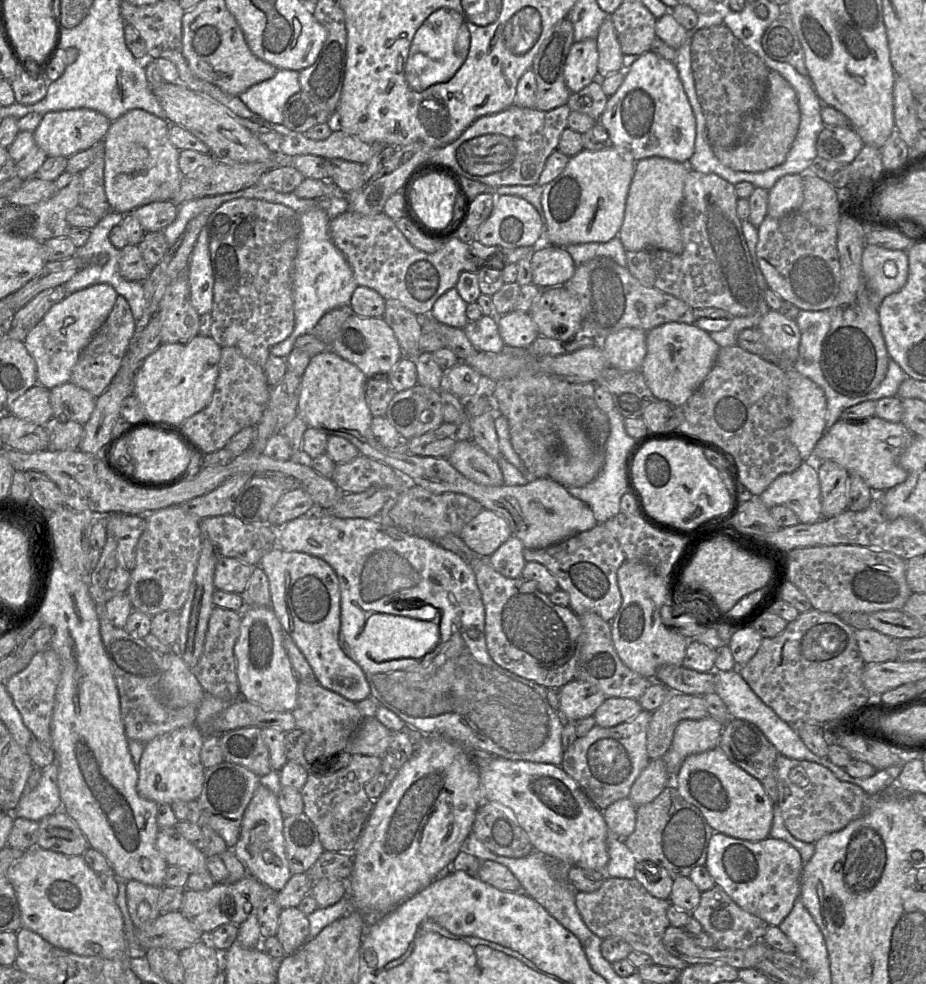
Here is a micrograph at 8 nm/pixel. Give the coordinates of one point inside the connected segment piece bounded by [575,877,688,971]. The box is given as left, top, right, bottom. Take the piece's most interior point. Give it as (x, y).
(622, 908)

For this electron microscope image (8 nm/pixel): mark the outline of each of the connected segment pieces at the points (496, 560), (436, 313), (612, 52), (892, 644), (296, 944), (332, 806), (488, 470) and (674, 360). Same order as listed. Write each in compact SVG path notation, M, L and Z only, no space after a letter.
M511 536L488 558L488 561L503 576L519 578L526 564L524 548L520 539Z
M451 288L437 299L429 316L449 326L464 328L468 323L467 304L457 289Z
M608 16L600 26L596 40L599 52L598 78L624 70L624 54L611 17Z
M857 629L855 638L861 657L866 664L897 660L901 639L889 637L873 629Z
M298 907L282 909L276 936L285 955L295 953L308 941L309 928L310 924L307 916Z
M352 755L351 762L330 775L309 774L300 790L303 813L315 825L324 851L352 853L364 825L374 807L374 802L365 792L365 785L382 773L382 758Z
M460 442L447 460L468 479L486 486L502 486L504 479L497 460L473 442Z
M669 322L657 326L646 333L647 353L641 366L645 381L657 400L663 400L674 407L683 405L701 386L712 370L719 345L710 337L709 333L693 324Z

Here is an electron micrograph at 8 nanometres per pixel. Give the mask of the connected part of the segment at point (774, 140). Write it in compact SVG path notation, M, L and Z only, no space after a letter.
M770 70L763 107L743 120L743 142L732 148L712 146L715 156L735 171L762 172L781 165L797 136L801 114L798 97L790 83L777 71Z

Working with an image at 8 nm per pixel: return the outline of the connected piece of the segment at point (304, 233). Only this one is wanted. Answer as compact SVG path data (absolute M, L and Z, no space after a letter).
M310 208L300 214L300 221L300 243L292 277L295 326L286 340L274 345L270 350L272 356L282 358L290 354L298 337L313 332L318 321L328 311L343 305L350 305L351 296L358 287L344 255L337 249L330 237L330 219L324 208Z

